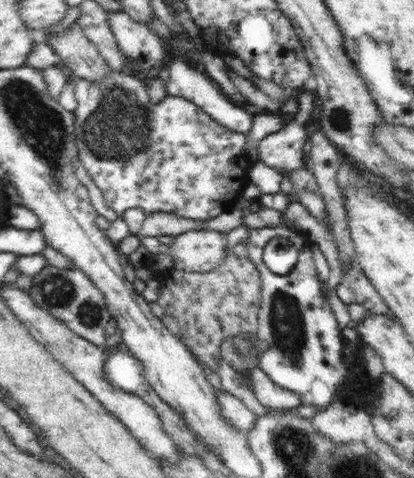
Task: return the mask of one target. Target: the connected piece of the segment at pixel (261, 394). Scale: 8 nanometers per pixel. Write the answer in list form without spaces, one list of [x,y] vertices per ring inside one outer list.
[[[260,368],[250,369],[256,400],[268,409],[296,409],[303,404],[298,394],[278,386]]]

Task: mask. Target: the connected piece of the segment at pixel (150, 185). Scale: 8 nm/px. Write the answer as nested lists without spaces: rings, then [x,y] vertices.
[[[111,69],[101,81],[79,79],[74,94],[78,103],[74,113],[79,160],[118,218],[128,209],[141,208],[145,214],[166,212],[207,221],[232,210],[228,202],[238,198],[246,170],[254,165],[246,156],[247,134],[221,126],[186,97],[167,94],[152,103],[147,79],[129,71]]]

